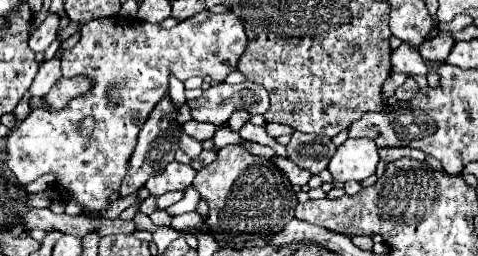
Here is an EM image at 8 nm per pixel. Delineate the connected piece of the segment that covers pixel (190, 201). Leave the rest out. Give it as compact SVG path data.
M189 186L189 188L185 190L185 196L183 196L177 204L173 204L173 206L167 208L167 214L169 214L169 216L177 216L177 214L183 214L183 212L191 212L191 210L197 208L199 200L201 200L201 198L199 198L199 192L195 192L193 186Z

